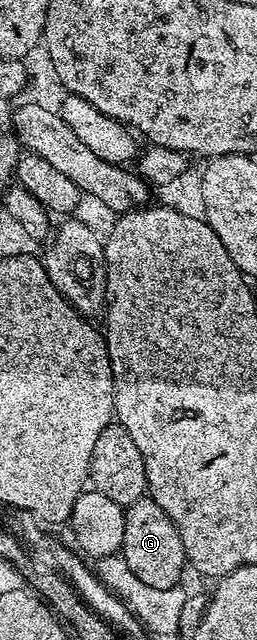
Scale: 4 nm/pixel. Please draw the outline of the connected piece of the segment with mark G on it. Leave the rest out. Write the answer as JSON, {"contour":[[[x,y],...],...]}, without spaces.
{"contour":[[[152,498],[139,499],[124,509],[119,555],[127,570],[131,570],[131,574],[135,574],[139,582],[155,586],[155,590],[178,587],[181,567],[184,569],[187,564],[175,526]]]}

